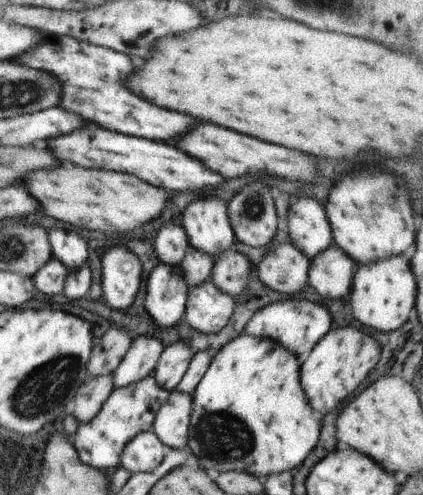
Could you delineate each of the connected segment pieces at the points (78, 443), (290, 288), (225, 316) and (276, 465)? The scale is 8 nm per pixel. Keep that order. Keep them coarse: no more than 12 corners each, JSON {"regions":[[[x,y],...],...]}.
{"regions":[[[152,374],[114,388],[80,424],[84,464],[108,470],[153,430],[170,392]],[[282,242],[258,264],[268,289],[292,297],[307,285],[310,260]],[[209,279],[190,287],[185,321],[197,333],[220,332],[237,298]],[[213,353],[188,446],[204,470],[292,472],[320,424],[296,355]]]}

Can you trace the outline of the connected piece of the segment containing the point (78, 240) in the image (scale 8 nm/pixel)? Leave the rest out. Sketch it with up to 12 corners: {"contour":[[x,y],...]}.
{"contour":[[74,230],[48,233],[53,257],[69,271],[89,258],[86,239]]}

